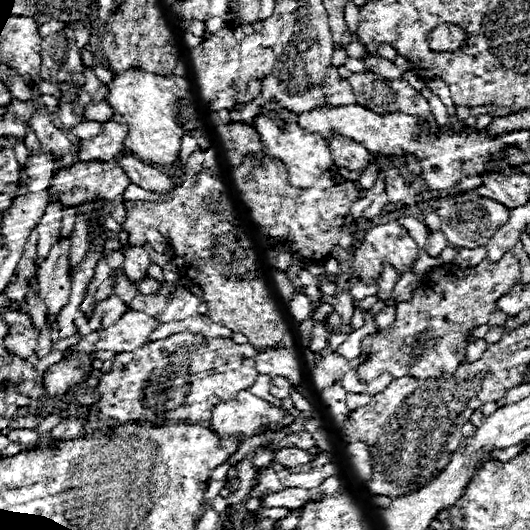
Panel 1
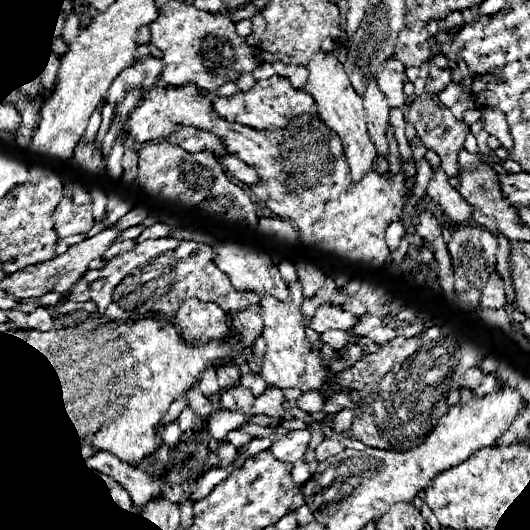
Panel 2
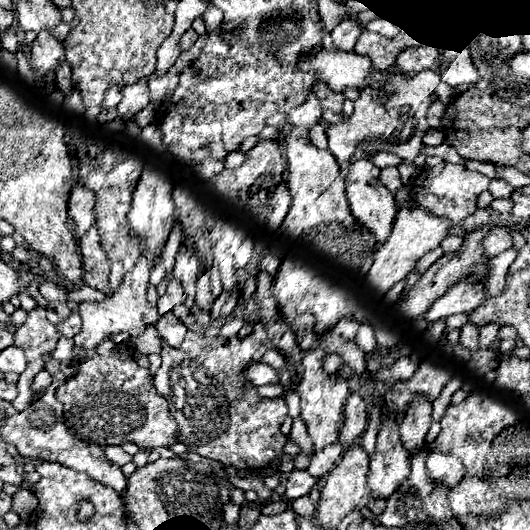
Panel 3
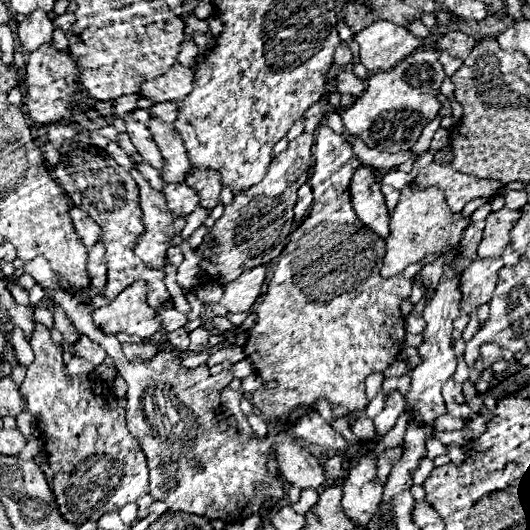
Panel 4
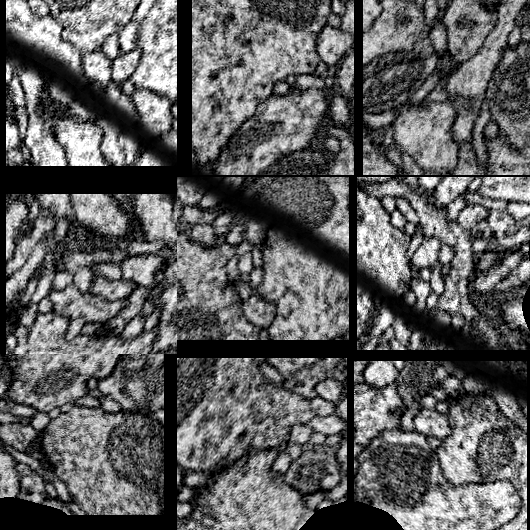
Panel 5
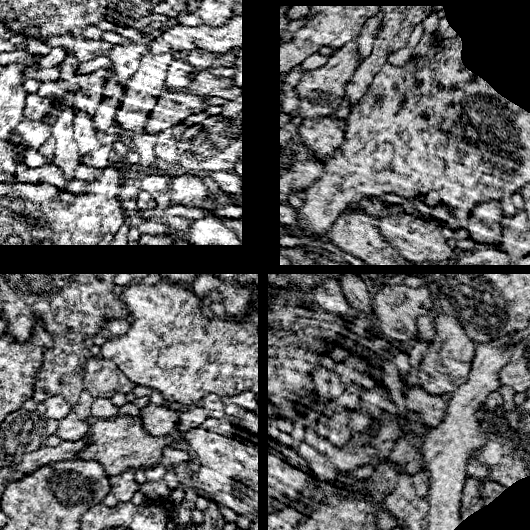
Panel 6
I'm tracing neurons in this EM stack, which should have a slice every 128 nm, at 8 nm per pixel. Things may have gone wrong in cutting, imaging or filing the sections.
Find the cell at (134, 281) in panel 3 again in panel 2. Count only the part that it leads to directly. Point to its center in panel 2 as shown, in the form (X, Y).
(289, 362)

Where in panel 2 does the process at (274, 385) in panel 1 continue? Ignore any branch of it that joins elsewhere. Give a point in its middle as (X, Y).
(249, 323)

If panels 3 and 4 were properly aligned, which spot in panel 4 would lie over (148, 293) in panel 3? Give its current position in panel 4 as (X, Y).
(143, 304)

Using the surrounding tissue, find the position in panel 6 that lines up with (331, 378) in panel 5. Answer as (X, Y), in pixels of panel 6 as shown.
(116, 397)

